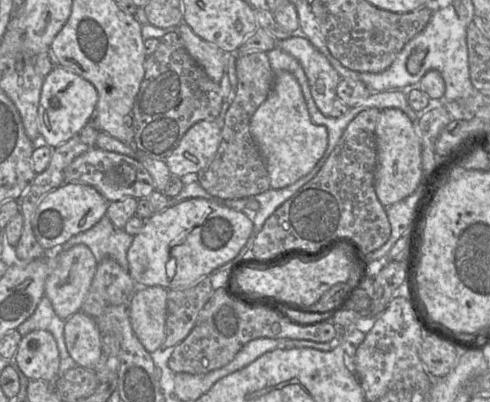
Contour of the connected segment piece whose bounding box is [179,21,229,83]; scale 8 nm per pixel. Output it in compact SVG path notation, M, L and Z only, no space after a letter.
M184 21L179 25L179 31L188 53L213 81L219 83L226 68L226 53L229 52L200 38Z

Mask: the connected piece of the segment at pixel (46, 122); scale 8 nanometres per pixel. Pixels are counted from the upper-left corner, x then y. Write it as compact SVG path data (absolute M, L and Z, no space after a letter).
M54 67L44 77L40 95L37 117L40 144L54 149L70 140L92 121L97 102L98 93L92 83L66 68Z

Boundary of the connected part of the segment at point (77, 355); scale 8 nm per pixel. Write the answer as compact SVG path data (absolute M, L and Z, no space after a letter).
M79 311L64 327L67 351L77 366L95 371L101 356L101 333L94 318Z

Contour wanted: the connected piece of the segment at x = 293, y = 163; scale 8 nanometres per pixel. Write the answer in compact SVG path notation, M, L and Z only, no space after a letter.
M288 72L274 73L270 94L250 120L250 133L264 159L271 189L289 186L308 174L328 145L327 129L313 123L301 88Z

